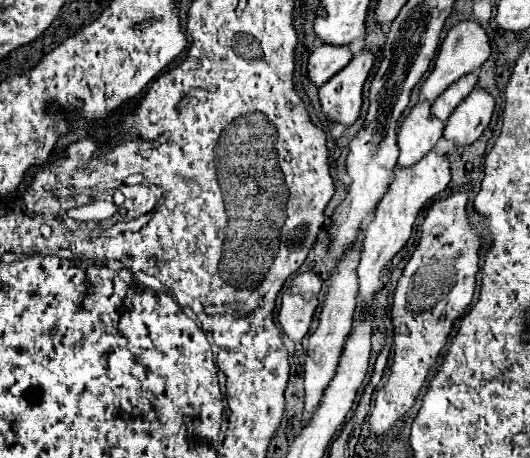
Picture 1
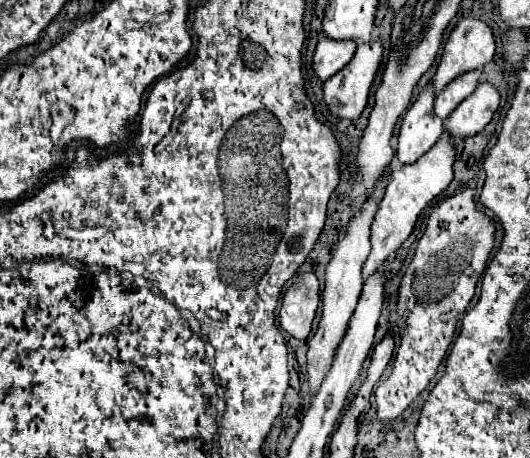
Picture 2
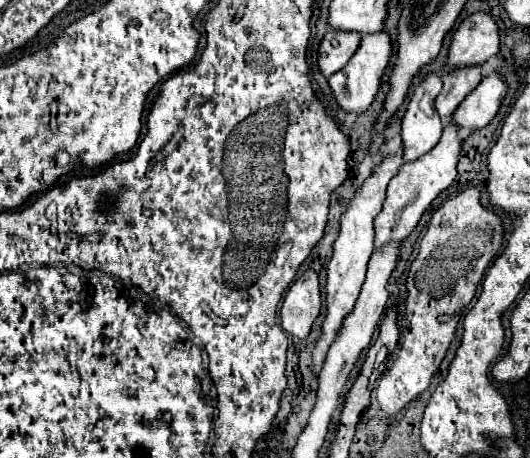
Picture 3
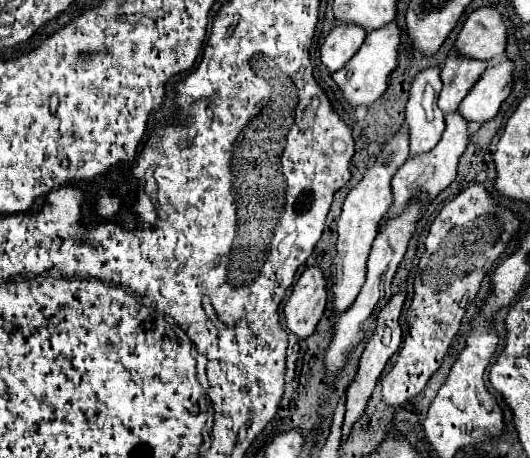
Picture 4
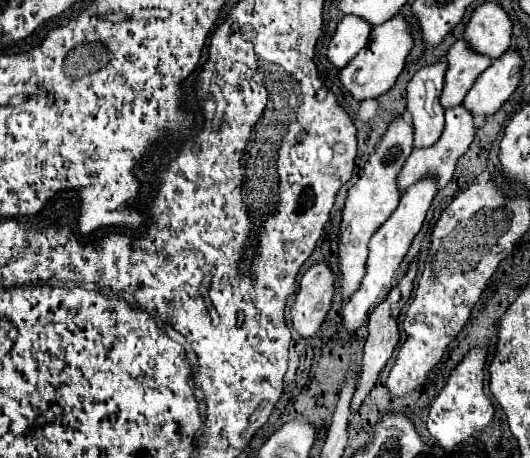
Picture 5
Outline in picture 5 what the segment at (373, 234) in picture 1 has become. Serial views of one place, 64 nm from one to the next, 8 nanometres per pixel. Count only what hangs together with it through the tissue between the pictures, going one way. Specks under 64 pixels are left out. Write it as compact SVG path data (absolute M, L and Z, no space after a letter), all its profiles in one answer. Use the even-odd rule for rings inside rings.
M454 106L454 108L448 108L446 110L446 124L444 124L444 132L440 136L440 140L436 144L432 144L430 148L424 148L424 150L412 150L412 154L408 156L402 172L400 172L400 180L398 180L398 186L400 190L406 190L410 184L414 184L416 180L424 178L424 176L432 176L436 174L438 176L438 188L444 188L448 184L448 180L452 178L454 174L454 166L458 162L458 158L468 150L468 146L472 144L474 140L474 134L476 134L476 126L474 126L474 116L468 114L468 110L464 110L464 106Z

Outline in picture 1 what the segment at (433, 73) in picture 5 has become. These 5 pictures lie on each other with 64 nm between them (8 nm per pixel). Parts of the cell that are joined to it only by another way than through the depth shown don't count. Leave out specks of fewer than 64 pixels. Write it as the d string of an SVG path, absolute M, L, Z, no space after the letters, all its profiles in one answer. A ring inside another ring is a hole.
M420 100L400 124L398 164L400 166L416 164L426 152L434 148L434 144L442 136L442 130L444 124L430 112L430 102Z

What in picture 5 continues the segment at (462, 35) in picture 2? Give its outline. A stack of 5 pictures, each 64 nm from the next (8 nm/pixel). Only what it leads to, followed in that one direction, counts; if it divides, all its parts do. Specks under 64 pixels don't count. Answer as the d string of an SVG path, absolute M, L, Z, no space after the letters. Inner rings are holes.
M484 2L474 10L464 38L480 54L500 58L512 42L512 20L498 2Z

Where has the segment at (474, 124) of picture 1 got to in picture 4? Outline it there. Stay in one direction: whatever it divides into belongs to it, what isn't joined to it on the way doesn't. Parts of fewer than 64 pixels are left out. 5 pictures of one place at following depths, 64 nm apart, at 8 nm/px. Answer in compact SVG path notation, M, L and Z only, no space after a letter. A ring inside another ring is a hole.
M508 58L498 66L486 68L486 72L480 76L476 86L462 100L458 112L468 122L492 120L498 114L502 102L512 92L514 86L512 72L514 72L514 62Z

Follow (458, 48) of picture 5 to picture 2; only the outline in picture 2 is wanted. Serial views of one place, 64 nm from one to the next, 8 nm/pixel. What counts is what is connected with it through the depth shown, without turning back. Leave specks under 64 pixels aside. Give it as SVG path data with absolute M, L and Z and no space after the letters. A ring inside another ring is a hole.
M468 70L464 74L460 74L458 78L454 78L450 84L446 84L446 88L436 96L434 100L434 112L438 118L446 120L450 116L450 112L464 100L468 98L478 82L480 82L482 70Z

